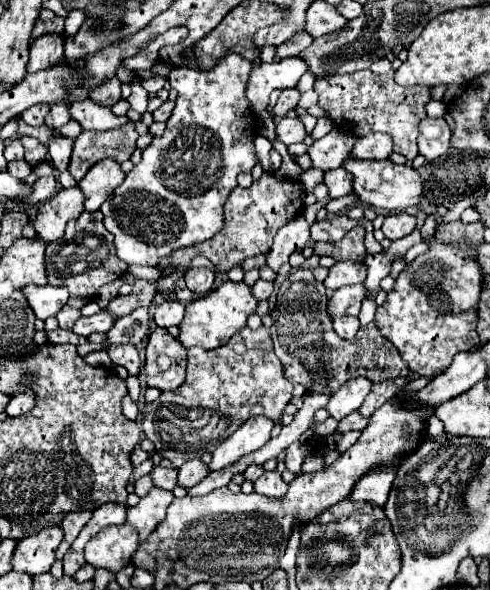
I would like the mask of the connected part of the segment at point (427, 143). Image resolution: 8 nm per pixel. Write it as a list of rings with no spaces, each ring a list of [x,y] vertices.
[[[424,117],[420,121],[420,135],[418,135],[418,149],[428,161],[442,157],[450,149],[450,129],[444,117]]]

